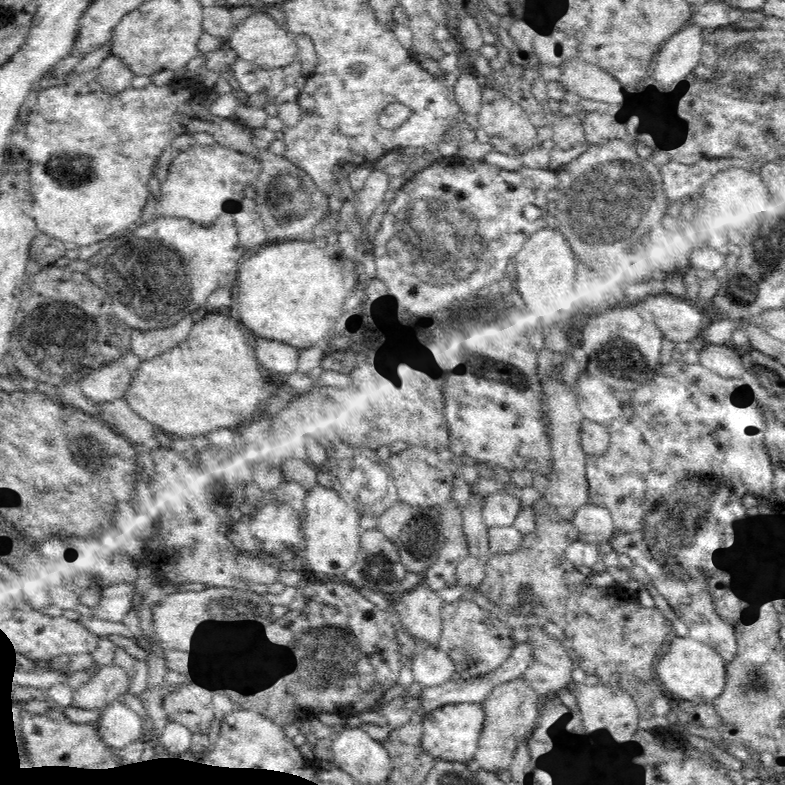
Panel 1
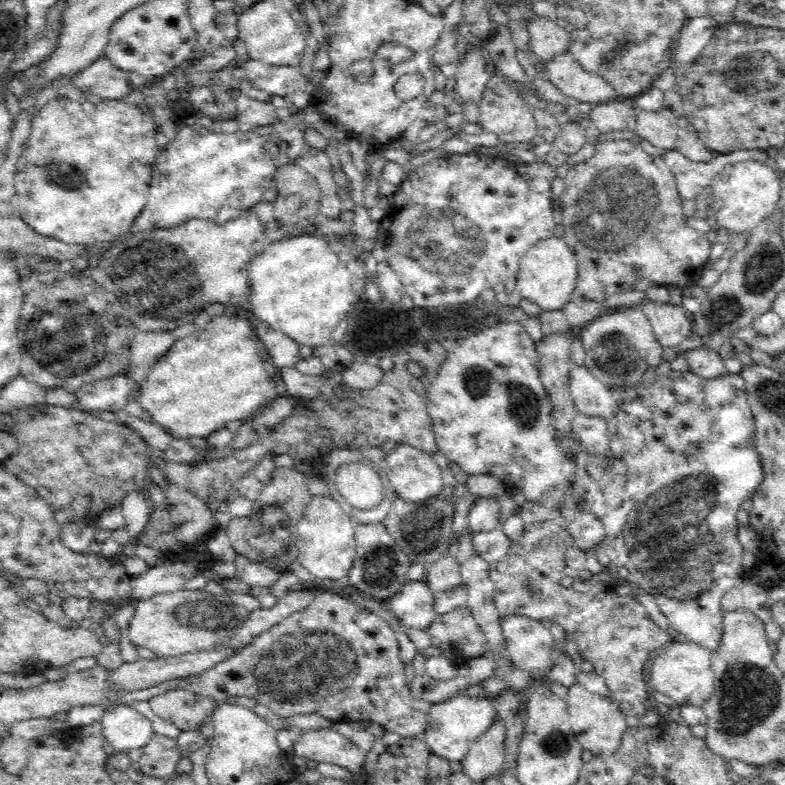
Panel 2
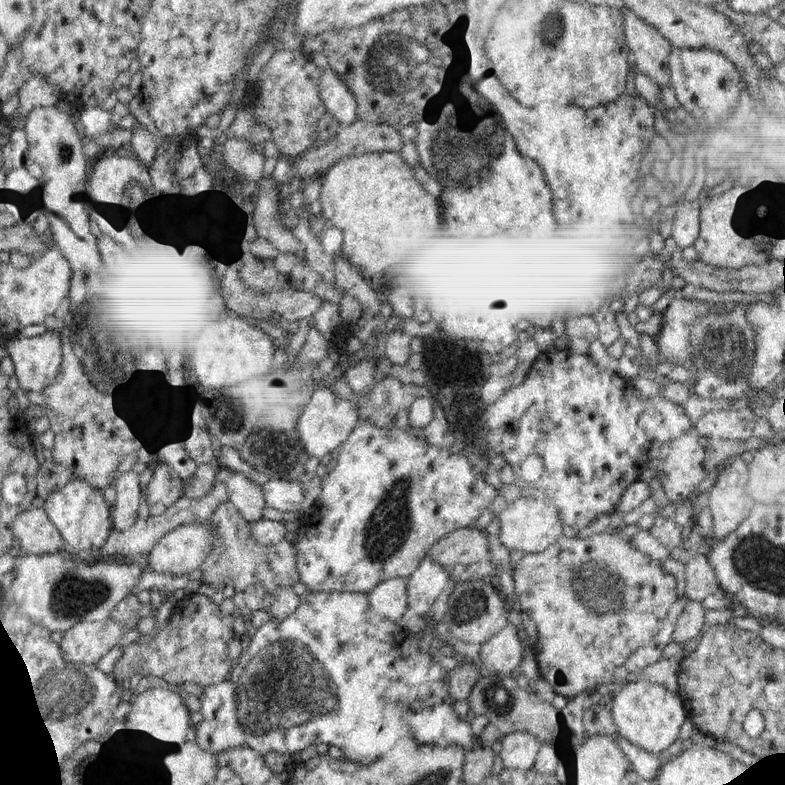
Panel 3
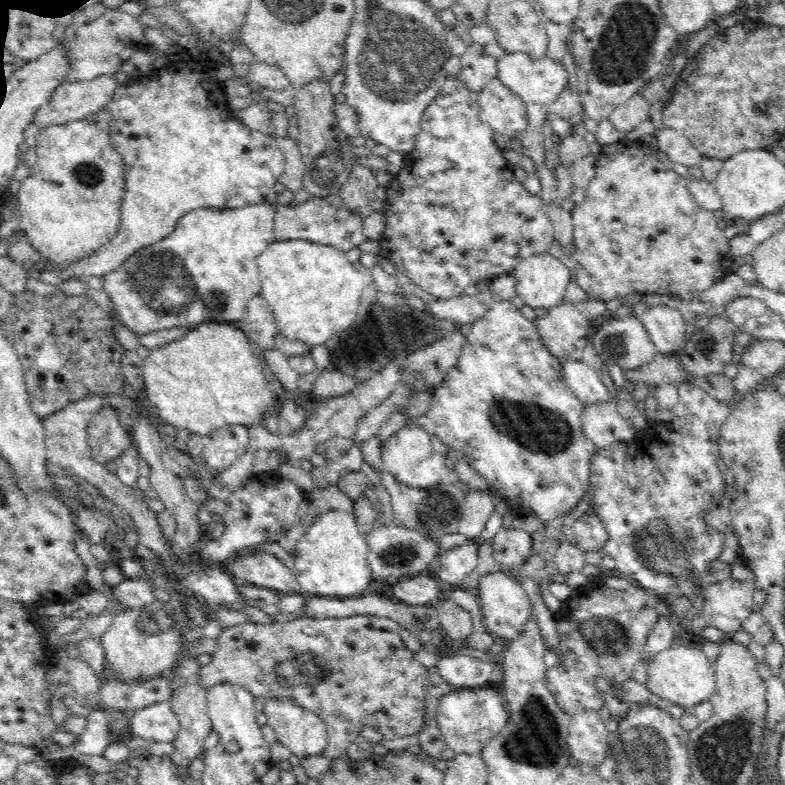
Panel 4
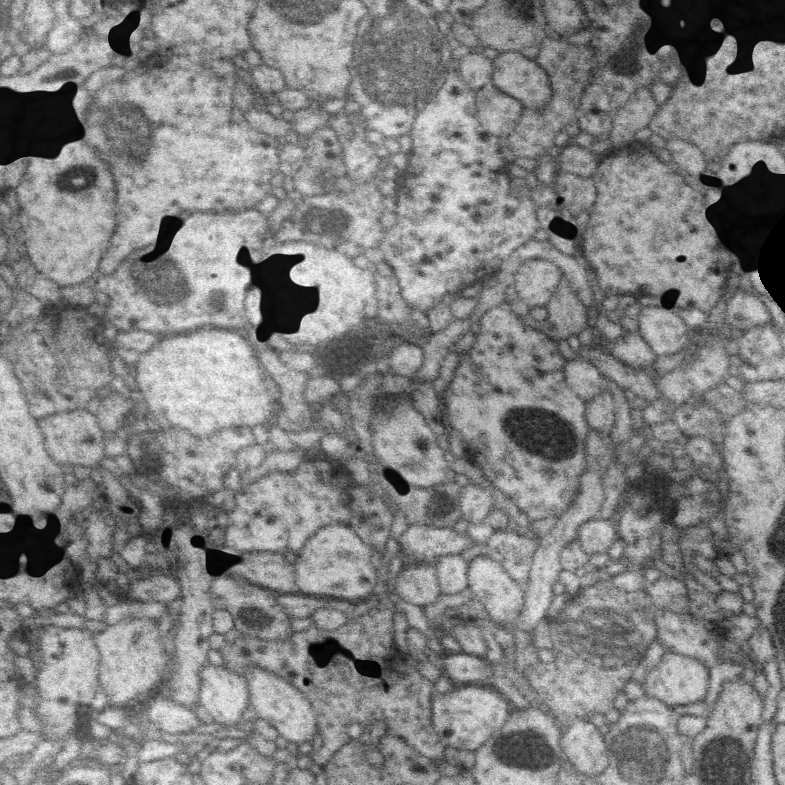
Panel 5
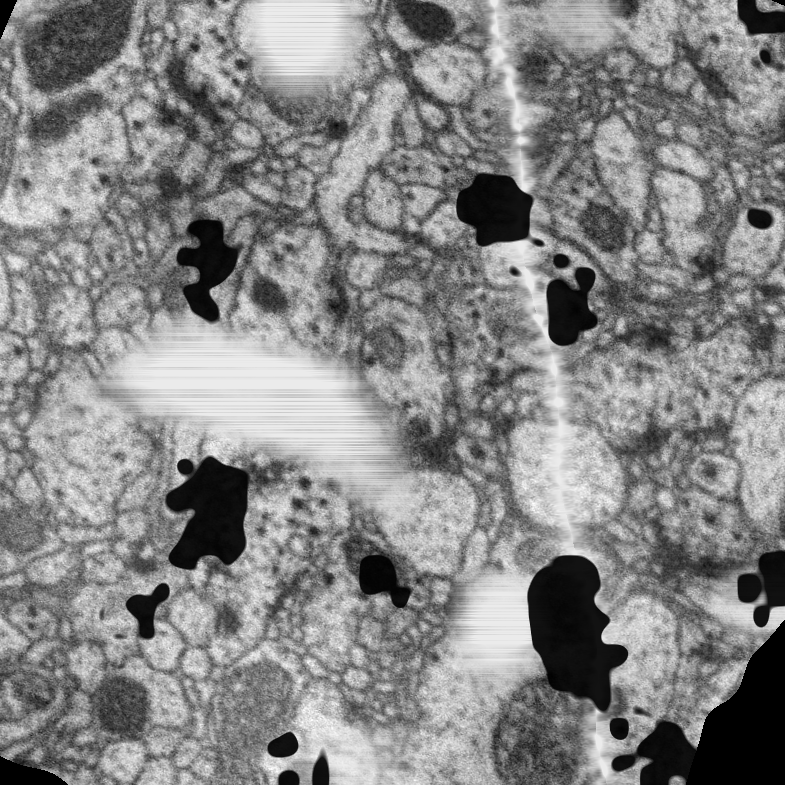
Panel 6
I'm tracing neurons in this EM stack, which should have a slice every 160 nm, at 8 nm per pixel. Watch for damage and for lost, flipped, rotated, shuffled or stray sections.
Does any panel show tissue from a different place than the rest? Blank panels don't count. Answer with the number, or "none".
none

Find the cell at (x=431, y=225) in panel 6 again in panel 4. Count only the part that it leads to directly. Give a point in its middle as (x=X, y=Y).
(x=422, y=589)

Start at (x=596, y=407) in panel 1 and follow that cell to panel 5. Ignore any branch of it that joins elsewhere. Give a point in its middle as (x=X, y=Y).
(x=581, y=375)

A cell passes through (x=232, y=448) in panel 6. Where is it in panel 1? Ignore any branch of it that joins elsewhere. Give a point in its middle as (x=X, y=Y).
(x=547, y=266)

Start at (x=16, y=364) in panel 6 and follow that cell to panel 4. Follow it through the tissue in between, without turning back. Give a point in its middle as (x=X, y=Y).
(x=780, y=262)

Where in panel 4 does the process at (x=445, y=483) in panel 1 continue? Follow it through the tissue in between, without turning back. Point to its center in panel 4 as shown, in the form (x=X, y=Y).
(x=409, y=457)

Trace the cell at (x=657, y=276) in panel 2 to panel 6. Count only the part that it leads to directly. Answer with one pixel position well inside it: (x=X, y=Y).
(x=86, y=442)

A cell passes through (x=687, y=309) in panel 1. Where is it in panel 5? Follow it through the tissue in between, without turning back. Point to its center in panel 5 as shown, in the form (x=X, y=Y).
(x=664, y=331)

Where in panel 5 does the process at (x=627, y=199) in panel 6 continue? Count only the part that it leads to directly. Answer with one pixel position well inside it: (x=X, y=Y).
(x=276, y=701)

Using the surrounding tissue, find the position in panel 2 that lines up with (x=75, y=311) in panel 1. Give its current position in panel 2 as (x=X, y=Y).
(x=81, y=308)

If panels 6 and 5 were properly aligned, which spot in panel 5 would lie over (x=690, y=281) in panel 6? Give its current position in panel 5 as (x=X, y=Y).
(x=159, y=605)

